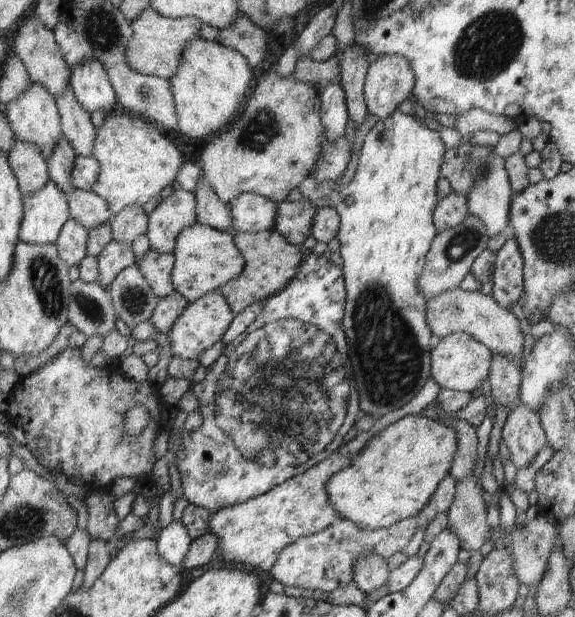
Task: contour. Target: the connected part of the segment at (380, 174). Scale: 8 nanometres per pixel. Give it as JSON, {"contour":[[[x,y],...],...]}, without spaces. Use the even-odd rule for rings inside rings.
{"contour":[[[399,110],[391,113],[387,119],[377,121],[373,129],[369,131],[366,139],[363,139],[363,147],[359,152],[359,165],[353,180],[345,187],[341,188],[339,195],[339,203],[335,205],[335,211],[339,215],[339,243],[341,249],[339,253],[343,258],[343,274],[345,279],[345,288],[347,291],[346,303],[344,306],[344,317],[342,320],[342,329],[347,337],[348,357],[353,369],[352,380],[356,384],[357,394],[359,395],[360,410],[366,415],[372,415],[374,419],[380,419],[388,413],[395,411],[404,405],[407,405],[418,393],[430,378],[430,353],[431,353],[431,337],[429,325],[426,323],[426,300],[417,289],[417,279],[423,272],[427,253],[437,237],[437,227],[433,223],[433,211],[439,205],[437,198],[437,181],[441,177],[441,165],[443,164],[443,155],[445,155],[446,147],[441,136],[437,131],[424,126],[421,119],[416,116],[405,115]]]}

